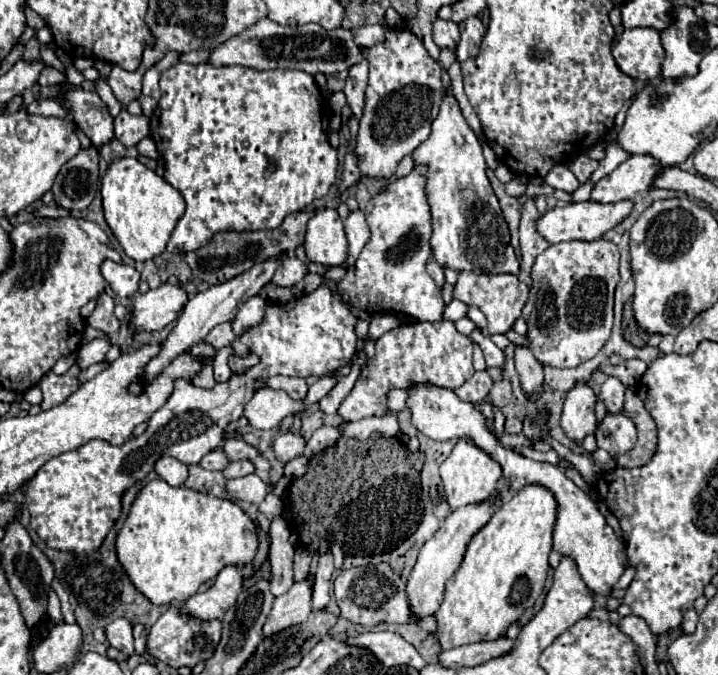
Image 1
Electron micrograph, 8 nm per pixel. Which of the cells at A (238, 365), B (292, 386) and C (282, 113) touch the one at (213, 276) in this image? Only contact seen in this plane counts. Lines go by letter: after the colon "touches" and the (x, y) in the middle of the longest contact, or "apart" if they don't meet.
A: apart
B: apart
C: touches (230, 230)

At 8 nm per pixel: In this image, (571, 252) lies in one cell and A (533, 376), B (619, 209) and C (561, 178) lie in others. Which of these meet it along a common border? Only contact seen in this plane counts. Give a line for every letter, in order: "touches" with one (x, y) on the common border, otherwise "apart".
A: touches (533, 355)
B: touches (576, 239)
C: apart

